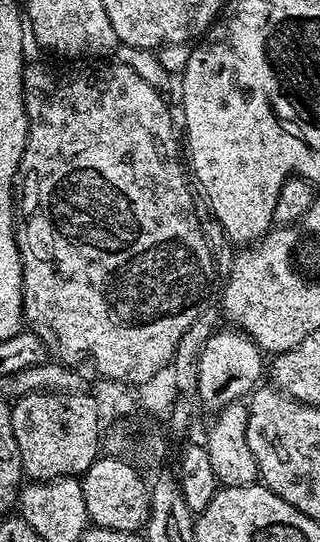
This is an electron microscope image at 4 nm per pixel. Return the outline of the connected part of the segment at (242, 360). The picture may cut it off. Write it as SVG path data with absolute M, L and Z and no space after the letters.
M227 327L224 333L215 333L204 343L194 372L198 376L198 404L218 411L233 401L243 401L260 384L259 376L265 373L265 353L246 333Z

